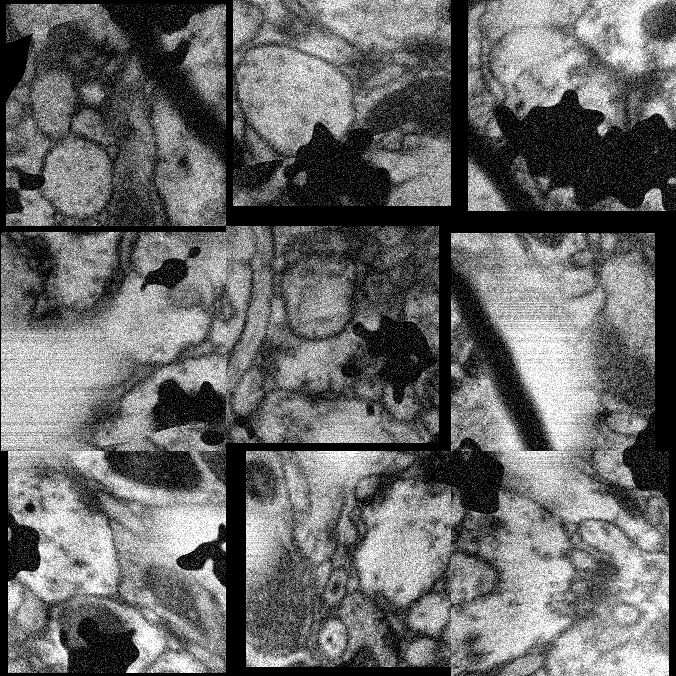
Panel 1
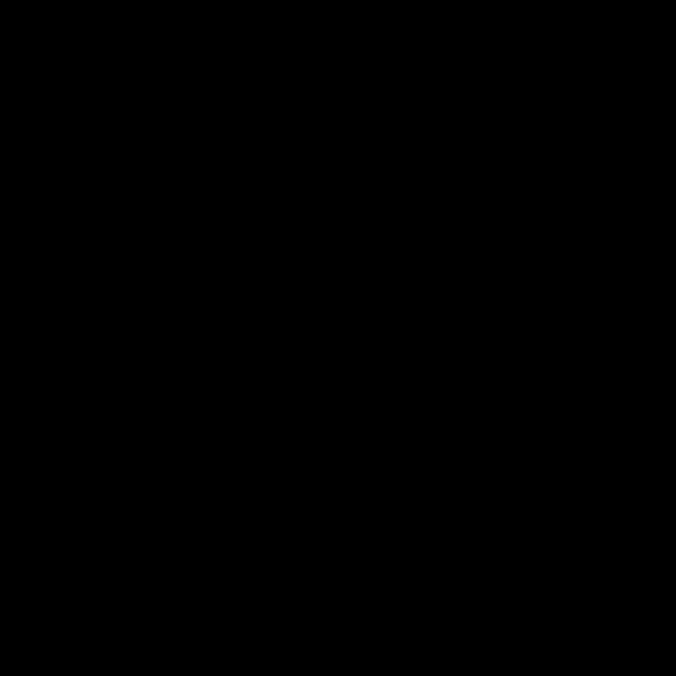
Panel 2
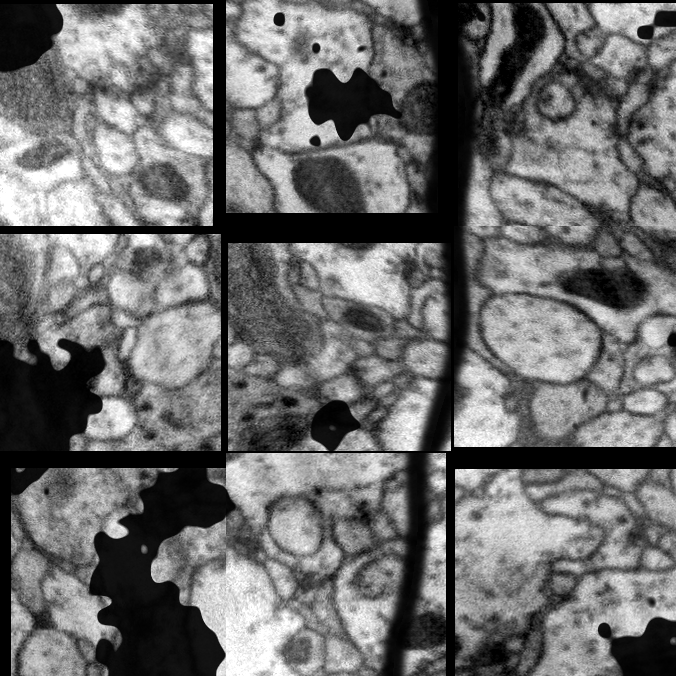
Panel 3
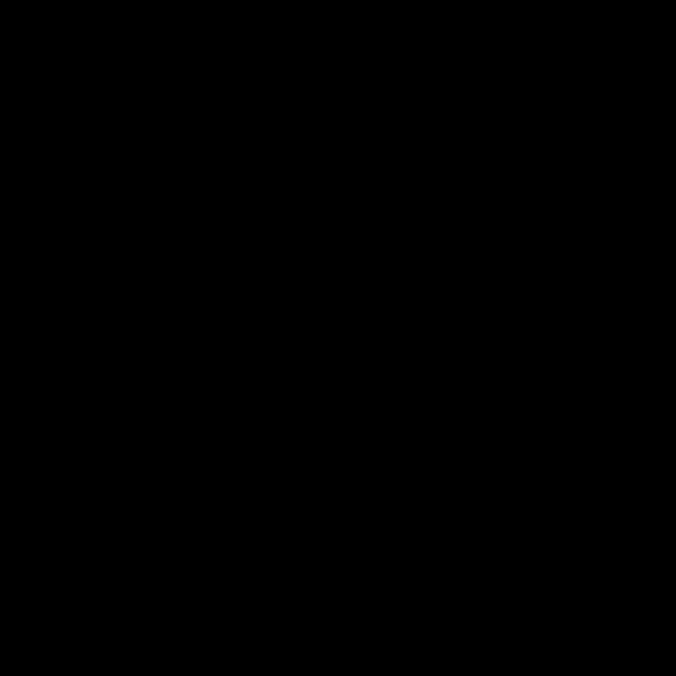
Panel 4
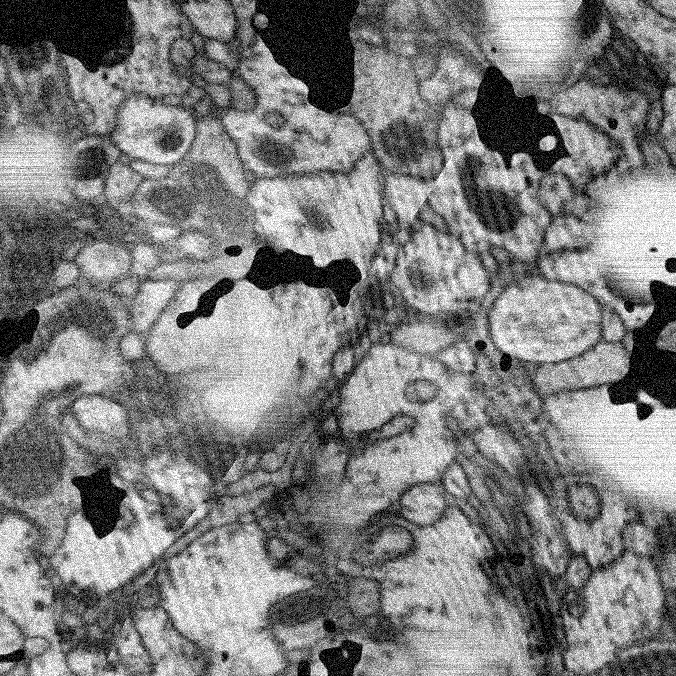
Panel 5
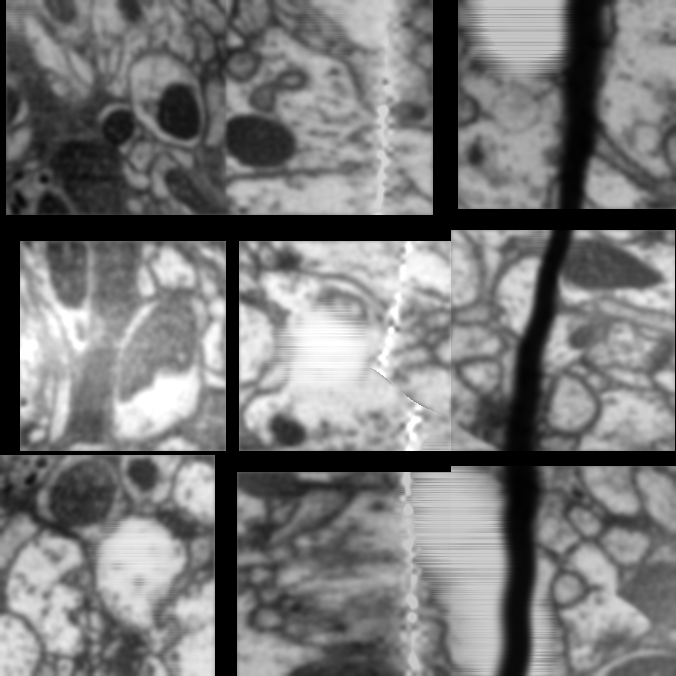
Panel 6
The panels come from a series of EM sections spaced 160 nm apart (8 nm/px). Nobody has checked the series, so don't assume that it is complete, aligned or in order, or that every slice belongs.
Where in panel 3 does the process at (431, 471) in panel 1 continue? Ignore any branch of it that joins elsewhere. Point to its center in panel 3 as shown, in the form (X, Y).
(232, 75)

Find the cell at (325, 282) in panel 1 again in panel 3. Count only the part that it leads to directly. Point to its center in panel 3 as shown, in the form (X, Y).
(555, 100)

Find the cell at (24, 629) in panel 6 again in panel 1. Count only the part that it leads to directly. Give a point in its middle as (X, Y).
(77, 176)

